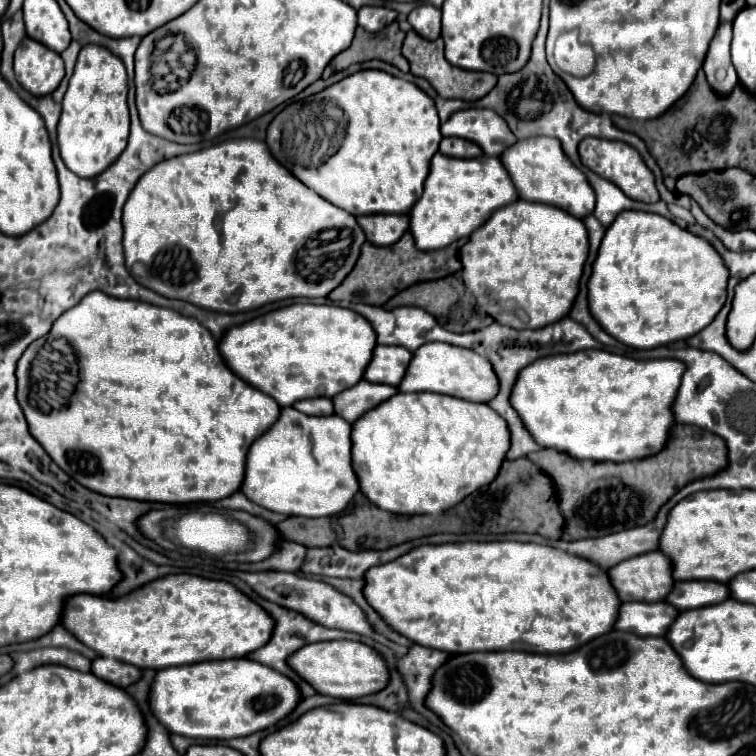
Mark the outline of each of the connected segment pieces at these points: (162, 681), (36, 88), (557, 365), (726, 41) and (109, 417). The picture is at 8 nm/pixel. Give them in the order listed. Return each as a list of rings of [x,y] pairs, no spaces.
[[[213,660],[159,670],[151,686],[153,714],[171,732],[187,738],[231,740],[275,726],[301,700],[293,680],[255,660]]]
[[[25,38],[15,50],[15,76],[33,96],[47,96],[61,84],[65,68],[57,52],[45,48],[37,40]]]
[[[581,350],[539,358],[519,372],[511,404],[527,430],[543,448],[567,452],[579,460],[627,462],[659,454],[671,438],[675,416],[671,404],[677,396],[685,364],[681,360],[633,360],[605,350]]]
[[[719,22],[719,28],[709,44],[703,62],[707,82],[717,94],[729,94],[737,86],[737,72],[731,64],[729,44],[731,44],[731,22]]]
[[[91,292],[89,296],[85,296],[77,306],[67,310],[65,316],[59,316],[55,320],[47,336],[35,340],[23,352],[17,364],[17,400],[25,412],[33,438],[45,448],[45,452],[53,458],[53,462],[61,466],[63,472],[67,472],[81,486],[99,492],[103,496],[143,500],[143,502],[163,502],[163,504],[217,502],[237,492],[245,478],[245,458],[249,446],[261,434],[265,434],[281,414],[281,406],[271,396],[265,396],[261,390],[241,380],[225,364],[219,352],[219,342],[195,318],[187,318],[175,310],[159,308],[147,302],[111,298],[105,296],[103,292]]]

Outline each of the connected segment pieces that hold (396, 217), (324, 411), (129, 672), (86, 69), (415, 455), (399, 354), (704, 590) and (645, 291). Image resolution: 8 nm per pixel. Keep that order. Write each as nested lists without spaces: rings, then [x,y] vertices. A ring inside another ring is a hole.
[[[371,214],[371,216],[359,216],[357,222],[365,230],[367,240],[375,246],[395,244],[409,228],[407,214]]]
[[[311,398],[311,400],[301,400],[293,404],[299,412],[305,412],[307,416],[331,416],[335,414],[333,410],[333,400],[331,398]]]
[[[97,658],[97,660],[93,660],[91,672],[95,676],[115,684],[115,686],[121,686],[121,688],[127,688],[141,678],[141,670],[137,666],[119,662],[115,658]]]
[[[103,46],[81,48],[75,72],[63,98],[63,114],[57,126],[57,140],[63,162],[81,178],[93,178],[109,168],[125,150],[129,138],[127,72],[123,62]]]
[[[399,392],[353,424],[353,466],[361,492],[375,506],[393,514],[435,514],[453,508],[477,488],[495,480],[507,450],[509,428],[493,408],[445,394]]]
[[[377,346],[373,352],[373,360],[365,370],[365,380],[379,384],[399,386],[413,352],[397,346]]]
[[[689,580],[675,582],[667,602],[671,602],[677,610],[701,608],[709,604],[719,604],[731,596],[727,584],[717,584],[713,580]]]
[[[625,210],[607,228],[593,274],[589,278],[589,310],[607,334],[631,348],[657,348],[671,342],[687,340],[713,322],[727,300],[729,270],[719,252],[701,236],[679,228],[671,220],[651,212]]]

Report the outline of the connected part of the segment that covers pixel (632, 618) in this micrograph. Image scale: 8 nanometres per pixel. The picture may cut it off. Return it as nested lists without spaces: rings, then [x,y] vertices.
[[[625,602],[615,628],[637,636],[665,636],[677,614],[679,612],[665,602]]]

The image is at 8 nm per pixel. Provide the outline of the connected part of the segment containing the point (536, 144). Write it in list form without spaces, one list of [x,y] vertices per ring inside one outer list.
[[[537,136],[531,140],[519,140],[515,146],[511,146],[503,156],[501,162],[509,170],[521,200],[531,200],[531,202],[545,202],[553,204],[577,218],[585,218],[593,212],[595,208],[595,190],[589,186],[585,174],[573,166],[559,140]]]

